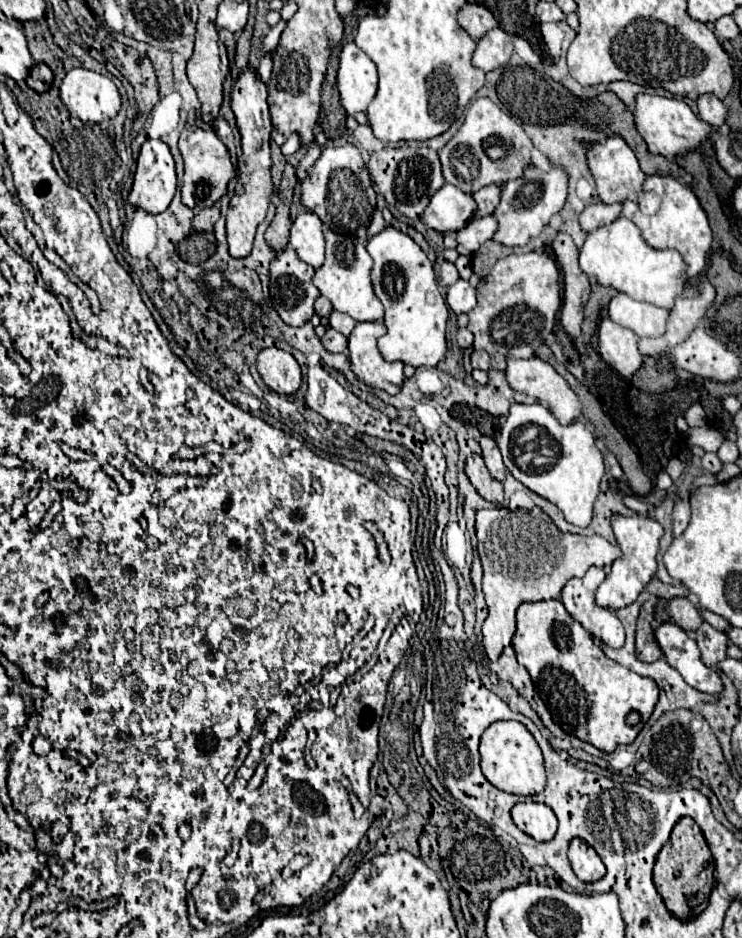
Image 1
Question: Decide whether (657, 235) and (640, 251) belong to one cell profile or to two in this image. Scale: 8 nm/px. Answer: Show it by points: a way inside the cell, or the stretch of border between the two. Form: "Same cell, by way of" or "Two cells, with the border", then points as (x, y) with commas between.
Two cells, with the border (622, 214), (638, 226), (642, 231), (644, 240), (652, 248), (658, 250), (678, 250), (686, 261), (689, 279), (696, 280)

